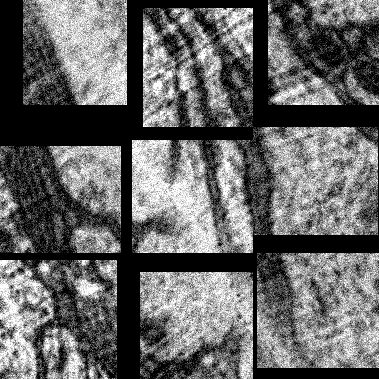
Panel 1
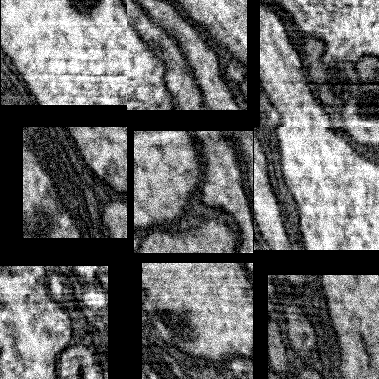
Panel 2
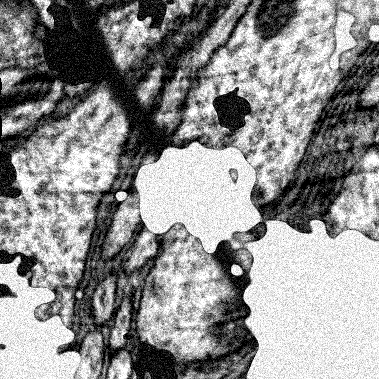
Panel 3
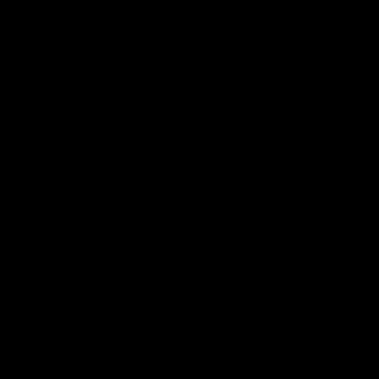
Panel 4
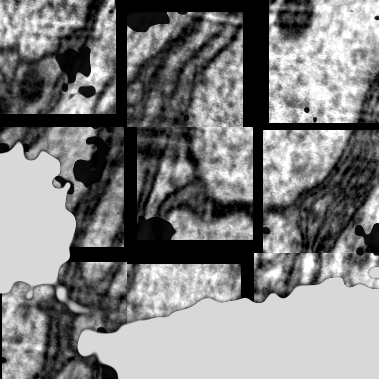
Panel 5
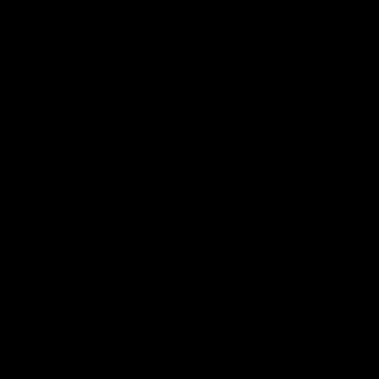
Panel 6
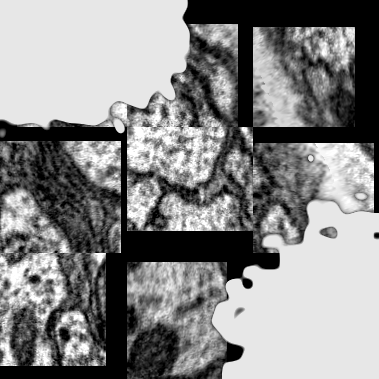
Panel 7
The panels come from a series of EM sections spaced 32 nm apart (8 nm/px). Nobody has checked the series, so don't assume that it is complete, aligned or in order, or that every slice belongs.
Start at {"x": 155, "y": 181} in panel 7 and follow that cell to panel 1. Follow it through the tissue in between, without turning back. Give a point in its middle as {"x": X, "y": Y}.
{"x": 91, "y": 243}

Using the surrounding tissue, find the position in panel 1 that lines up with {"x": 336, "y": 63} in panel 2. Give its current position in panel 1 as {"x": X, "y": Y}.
{"x": 322, "y": 30}

